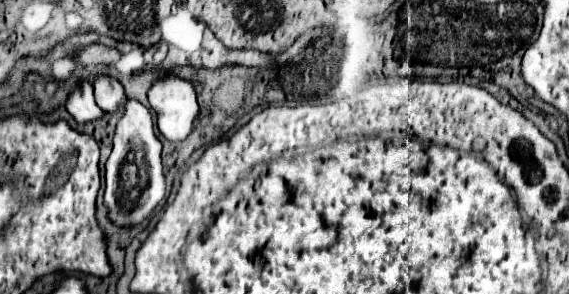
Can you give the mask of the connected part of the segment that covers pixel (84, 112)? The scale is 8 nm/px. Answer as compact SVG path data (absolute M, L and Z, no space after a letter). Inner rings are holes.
M82 83L80 89L76 89L68 101L66 101L68 113L76 119L76 123L92 123L104 117L104 111L94 101L94 89L90 83Z

